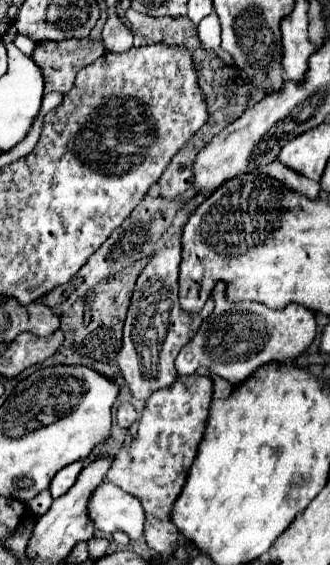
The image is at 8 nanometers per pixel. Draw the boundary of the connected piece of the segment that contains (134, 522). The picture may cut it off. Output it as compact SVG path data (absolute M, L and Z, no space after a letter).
M103 481L97 489L93 489L87 515L95 529L103 535L113 535L115 531L123 531L131 539L139 539L143 535L145 513L139 501L109 481Z

